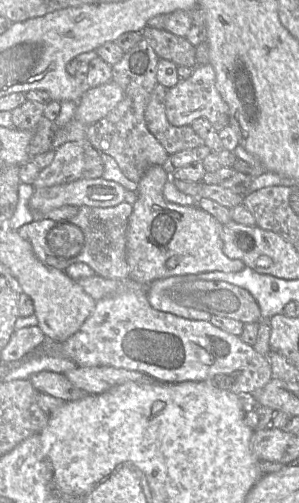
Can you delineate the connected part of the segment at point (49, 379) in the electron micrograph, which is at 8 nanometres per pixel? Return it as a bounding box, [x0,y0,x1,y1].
[28,371,89,401]

